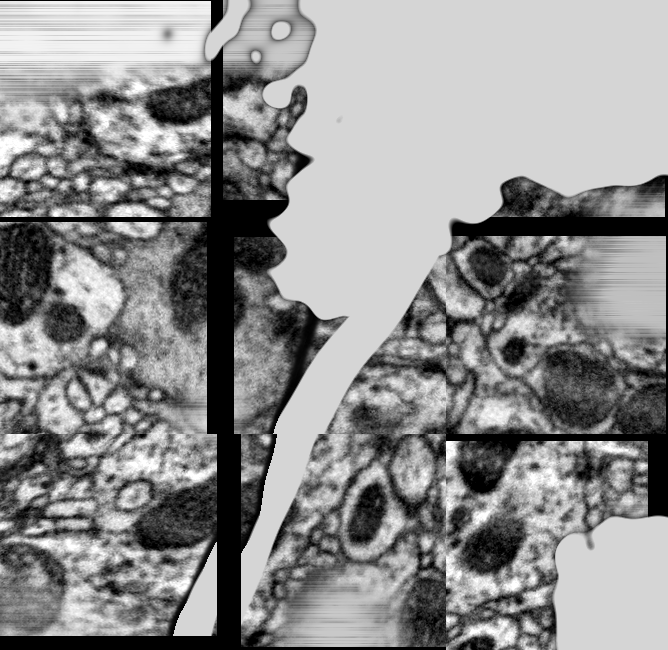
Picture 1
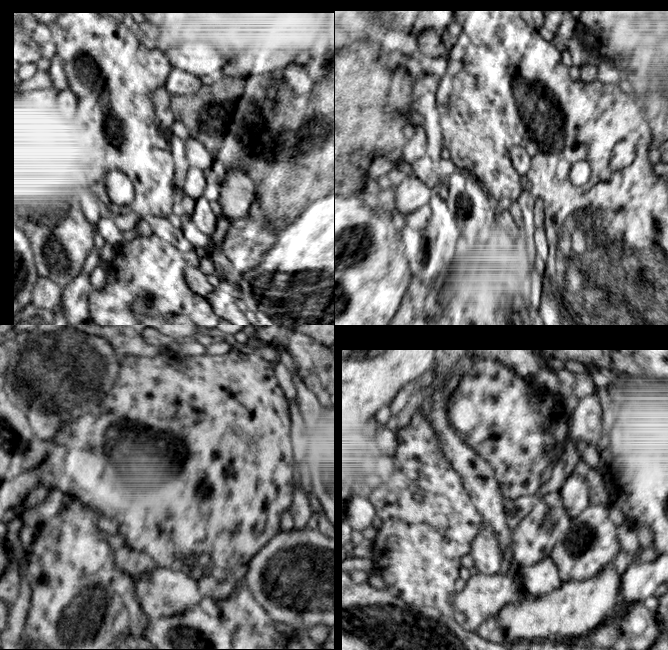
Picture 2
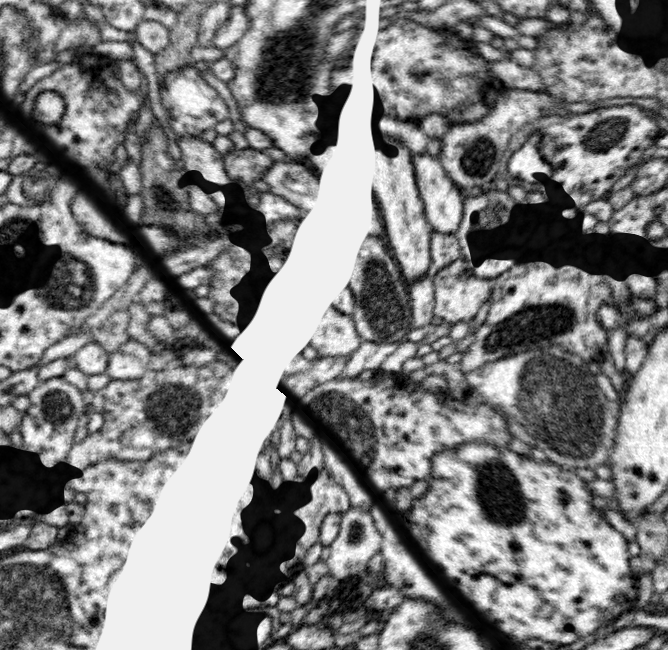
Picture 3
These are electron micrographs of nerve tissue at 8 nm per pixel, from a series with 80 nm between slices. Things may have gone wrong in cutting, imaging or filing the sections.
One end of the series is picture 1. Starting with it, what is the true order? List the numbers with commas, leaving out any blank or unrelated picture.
1, 2, 3

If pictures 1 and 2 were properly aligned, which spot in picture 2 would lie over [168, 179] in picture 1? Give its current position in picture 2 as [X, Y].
[190, 167]

